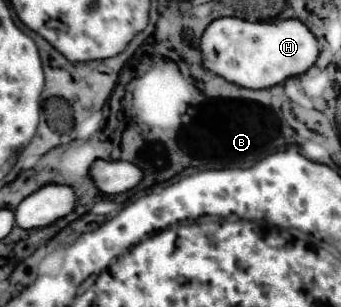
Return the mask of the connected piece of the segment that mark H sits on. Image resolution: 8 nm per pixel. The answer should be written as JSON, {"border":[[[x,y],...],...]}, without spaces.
{"border":[[[219,17],[201,35],[203,67],[247,89],[273,87],[289,77],[301,75],[315,63],[317,55],[319,55],[317,39],[297,19],[251,23],[247,19],[237,17]]]}

